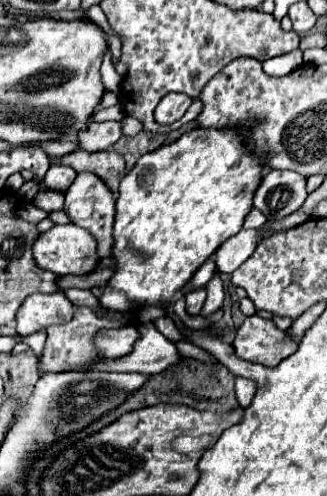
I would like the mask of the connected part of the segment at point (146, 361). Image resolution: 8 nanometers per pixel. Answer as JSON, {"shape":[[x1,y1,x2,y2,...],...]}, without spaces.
{"shape":[[153,323,139,325,141,339,135,343,131,355,119,357,119,359,105,359,103,363,91,367,91,369,107,369,107,371,145,373,155,375,165,371,171,365,177,365,181,361,181,355,177,347,167,341]]}

